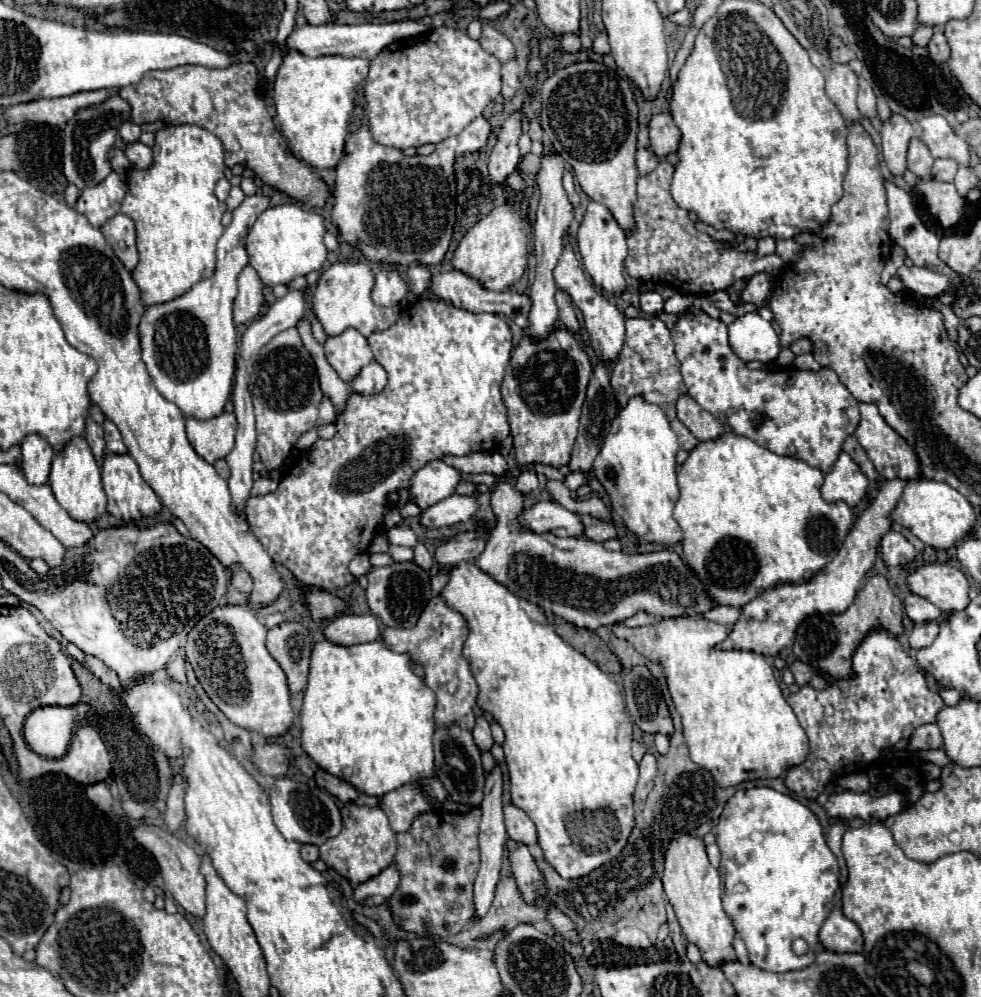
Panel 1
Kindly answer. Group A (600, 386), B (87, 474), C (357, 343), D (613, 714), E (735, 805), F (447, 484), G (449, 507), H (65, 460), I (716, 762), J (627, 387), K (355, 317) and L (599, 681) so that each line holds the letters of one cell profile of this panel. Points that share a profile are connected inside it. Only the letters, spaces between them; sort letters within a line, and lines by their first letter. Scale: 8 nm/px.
A
B H
C
D L
E
F
G
I
J
K

